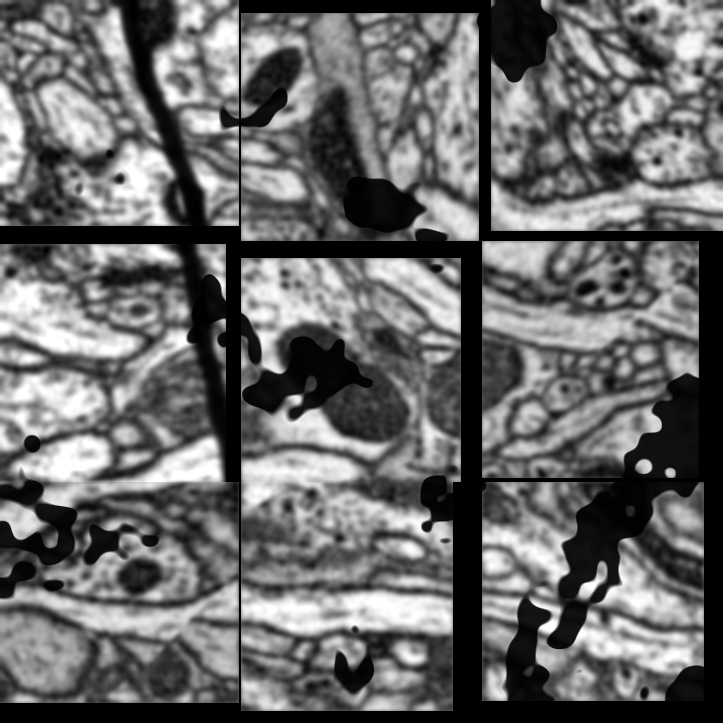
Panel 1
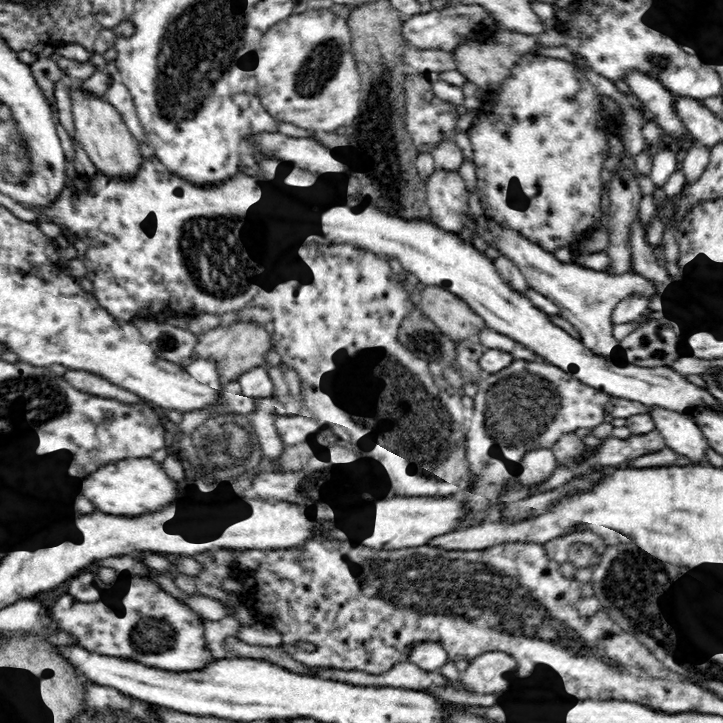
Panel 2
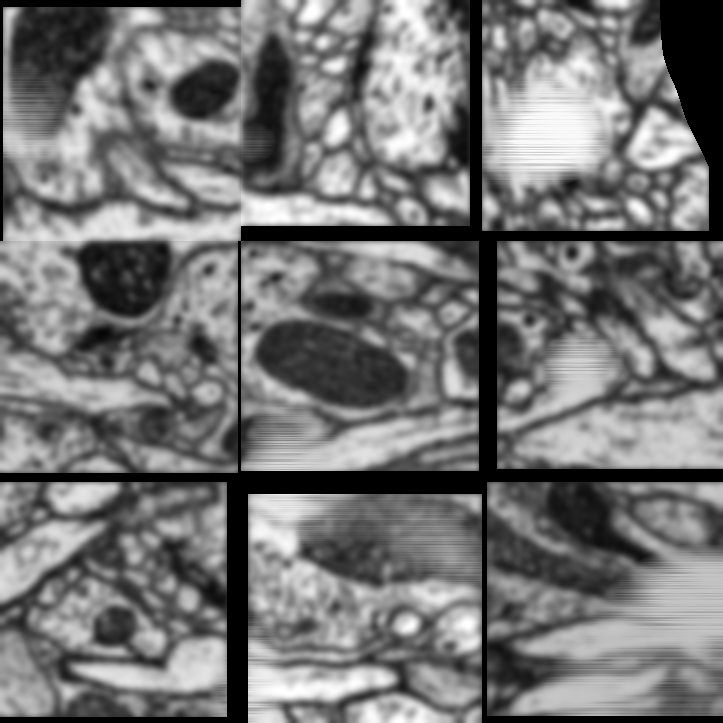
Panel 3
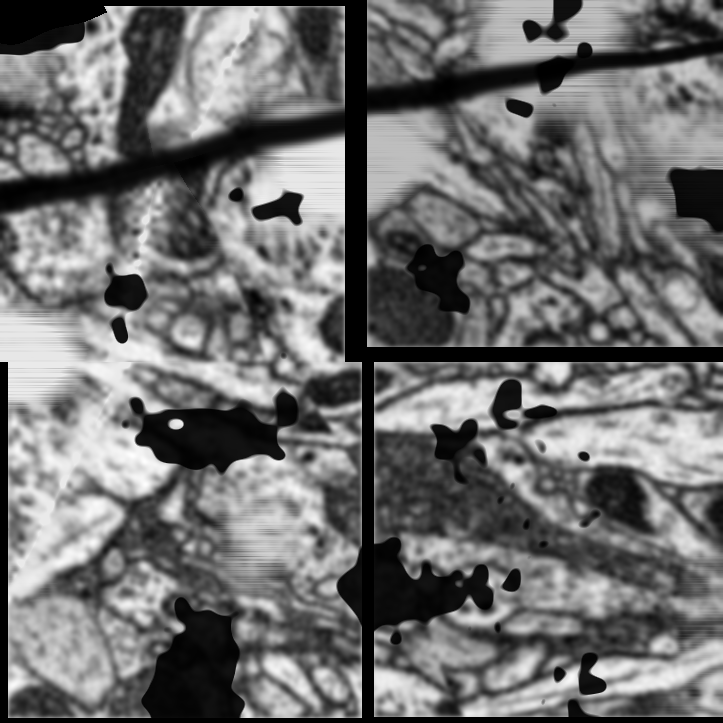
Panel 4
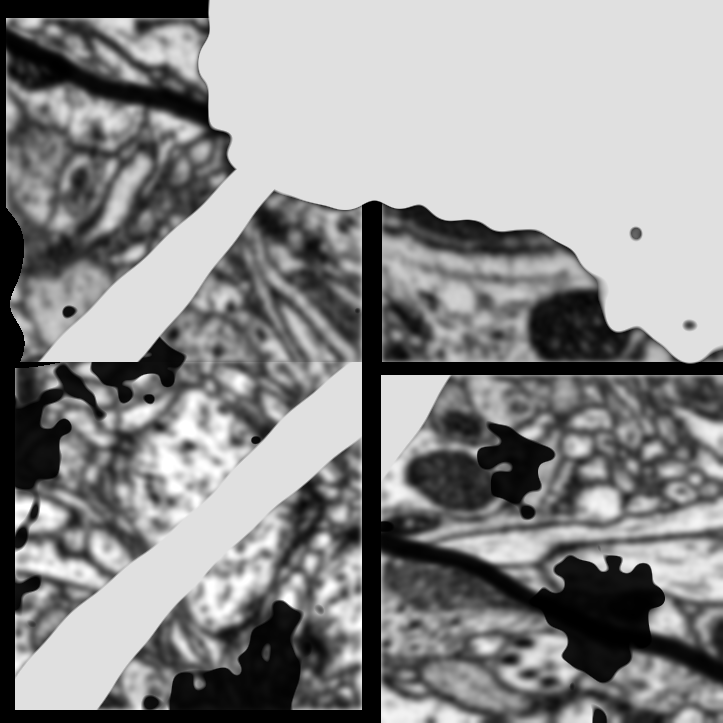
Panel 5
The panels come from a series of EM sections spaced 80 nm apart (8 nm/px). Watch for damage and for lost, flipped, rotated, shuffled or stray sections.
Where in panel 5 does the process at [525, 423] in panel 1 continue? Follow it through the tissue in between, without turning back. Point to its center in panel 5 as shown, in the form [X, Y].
[598, 503]

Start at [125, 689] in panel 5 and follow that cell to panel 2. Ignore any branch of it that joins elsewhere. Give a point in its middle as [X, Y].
[458, 320]

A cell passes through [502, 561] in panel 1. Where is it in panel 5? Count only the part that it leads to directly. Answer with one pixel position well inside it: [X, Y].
[540, 662]

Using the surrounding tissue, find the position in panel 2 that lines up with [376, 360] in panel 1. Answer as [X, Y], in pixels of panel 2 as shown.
[429, 371]

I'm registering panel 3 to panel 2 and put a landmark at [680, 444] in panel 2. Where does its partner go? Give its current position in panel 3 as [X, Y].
[641, 371]

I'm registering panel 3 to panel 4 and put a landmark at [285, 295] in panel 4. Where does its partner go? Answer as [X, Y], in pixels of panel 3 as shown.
[224, 340]

